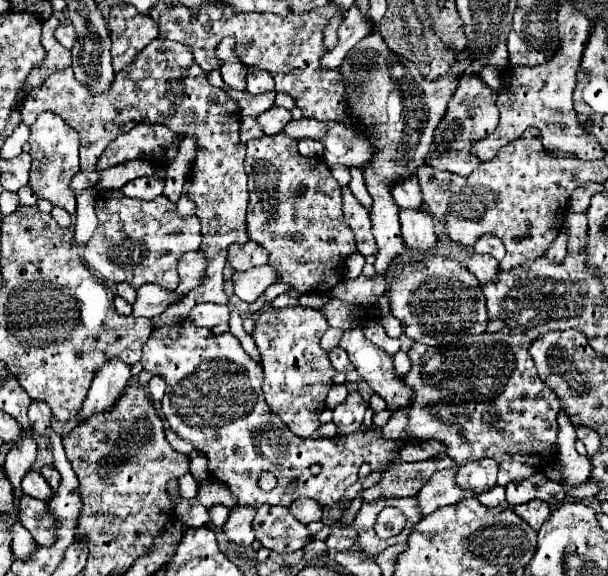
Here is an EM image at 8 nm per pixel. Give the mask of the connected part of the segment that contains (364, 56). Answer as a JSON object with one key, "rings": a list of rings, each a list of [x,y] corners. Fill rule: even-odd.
{"rings":[[[378,32],[364,38],[358,46],[348,52],[340,66],[340,74],[344,78],[346,90],[346,106],[356,122],[348,122],[356,134],[368,136],[370,142],[376,142],[376,154],[372,154],[372,166],[364,166],[364,182],[372,196],[372,234],[378,242],[378,254],[374,268],[380,276],[384,276],[394,260],[406,254],[404,240],[400,234],[398,222],[398,206],[392,198],[392,186],[400,182],[400,178],[408,178],[408,174],[416,174],[416,170],[424,164],[426,154],[430,152],[432,134],[446,112],[446,104],[452,98],[458,78],[462,76],[466,64],[470,64],[468,52],[464,50],[456,56],[458,64],[454,64],[446,76],[436,82],[430,82],[420,76],[416,66],[384,44]]]}

